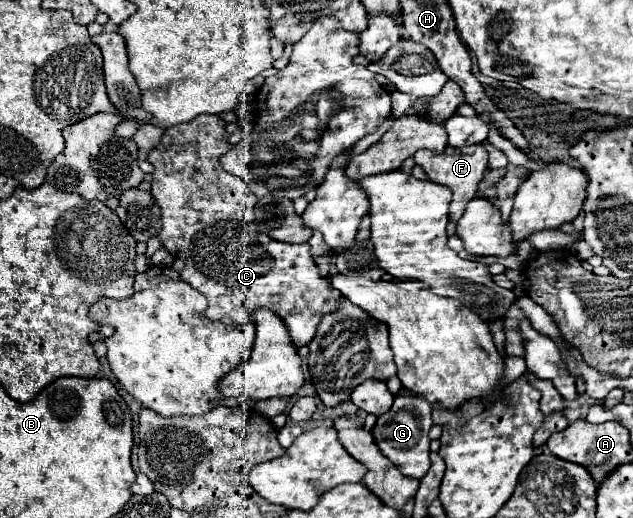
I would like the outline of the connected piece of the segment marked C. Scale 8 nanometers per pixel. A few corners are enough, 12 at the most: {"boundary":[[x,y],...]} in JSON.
{"boundary":[[220,116],[148,154],[158,238],[206,296],[204,318],[258,308],[294,346],[340,292],[308,244],[248,238],[258,198],[224,172]]}

